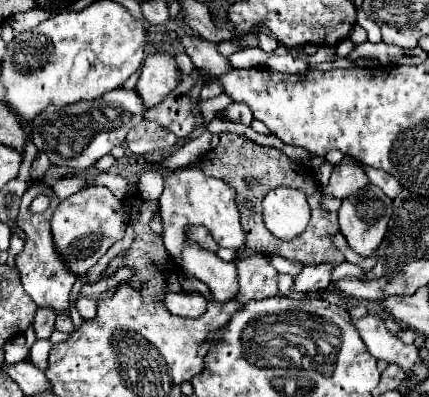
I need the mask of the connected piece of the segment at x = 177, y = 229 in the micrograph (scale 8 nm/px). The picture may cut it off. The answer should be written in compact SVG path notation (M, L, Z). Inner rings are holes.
M199 164L177 170L169 178L165 178L165 190L159 198L159 206L161 206L165 248L169 250L169 254L175 258L179 266L179 256L185 246L185 226L191 226L191 224L205 226L213 234L215 242L223 248L235 248L235 250L245 248L245 234L239 222L239 210L235 206L235 190L231 190L231 186L227 186L219 178L205 176L199 170Z

